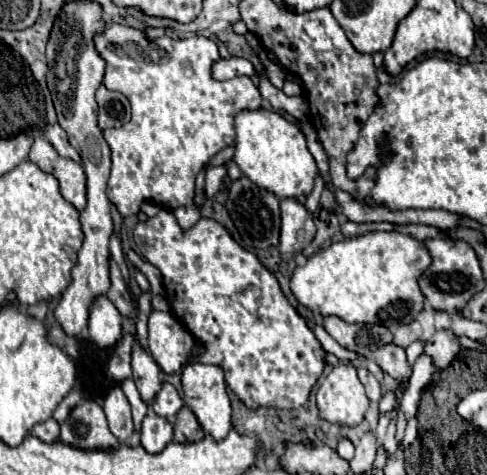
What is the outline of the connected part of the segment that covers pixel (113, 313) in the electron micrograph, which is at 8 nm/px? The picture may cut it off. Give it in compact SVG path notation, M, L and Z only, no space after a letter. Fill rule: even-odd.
M98 297L92 305L90 311L90 321L88 321L88 335L90 341L100 347L100 349L110 349L118 343L122 337L122 315L118 309L112 305L108 297Z

